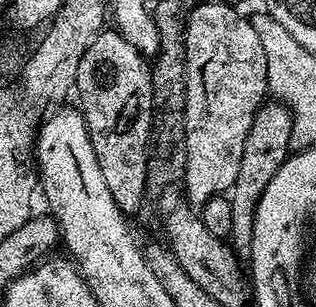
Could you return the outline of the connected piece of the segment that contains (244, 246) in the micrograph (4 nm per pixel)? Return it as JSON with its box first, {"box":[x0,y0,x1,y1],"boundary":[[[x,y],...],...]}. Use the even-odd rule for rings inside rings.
{"box":[229,103,292,265],"boundary":[[[265,103],[254,115],[254,123],[250,123],[250,135],[246,135],[246,143],[242,147],[242,164],[238,177],[230,190],[229,201],[233,212],[231,242],[236,244],[237,257],[246,265],[252,259],[253,231],[256,227],[256,209],[262,191],[277,174],[278,167],[290,156],[292,144],[292,110],[283,103]]]}

